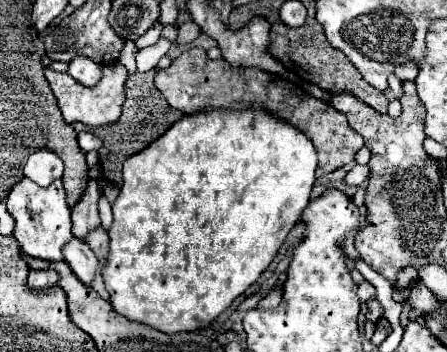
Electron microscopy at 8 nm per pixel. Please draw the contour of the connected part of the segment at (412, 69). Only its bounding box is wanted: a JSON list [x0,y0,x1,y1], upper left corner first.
[394,61,418,81]

